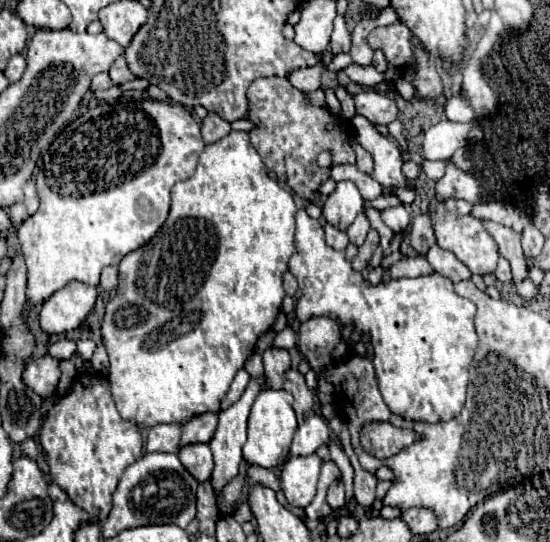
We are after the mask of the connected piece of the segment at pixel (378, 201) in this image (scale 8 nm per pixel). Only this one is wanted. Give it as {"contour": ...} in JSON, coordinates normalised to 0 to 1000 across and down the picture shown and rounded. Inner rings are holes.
{"contour":[[[684,363],[684,367],[662,367],[662,386],[687,386],[687,389],[695,389],[695,386],[702,386],[702,382],[713,382],[713,378],[727,378],[727,371],[724,371],[724,363],[705,363],[705,367],[698,367],[698,363]]]}

